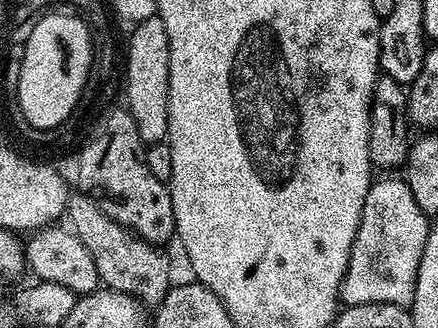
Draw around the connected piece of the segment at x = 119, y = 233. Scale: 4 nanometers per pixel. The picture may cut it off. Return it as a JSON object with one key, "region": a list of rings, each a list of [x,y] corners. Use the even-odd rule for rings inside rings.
{"region":[[[88,195],[70,196],[68,217],[72,232],[77,234],[83,247],[91,251],[91,259],[95,259],[95,271],[99,271],[99,279],[104,288],[136,297],[145,307],[161,304],[161,300],[169,293],[171,280],[169,281],[169,261],[161,254],[162,250],[158,246],[115,223],[115,219],[108,217],[101,206]]]}

